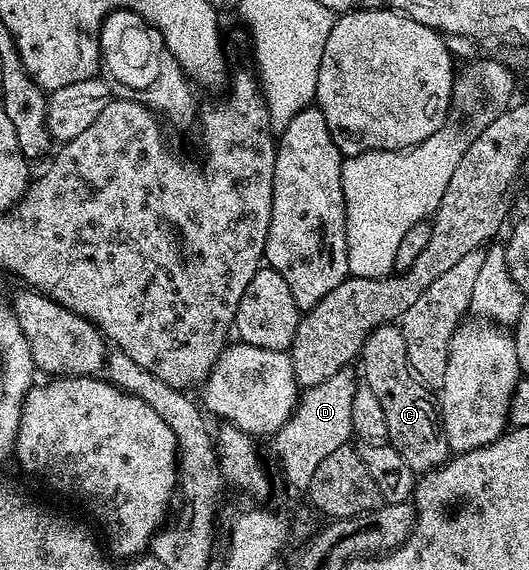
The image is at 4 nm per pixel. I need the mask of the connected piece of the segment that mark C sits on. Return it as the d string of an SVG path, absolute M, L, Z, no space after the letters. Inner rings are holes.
M399 323L379 324L366 338L358 357L358 364L364 367L363 383L374 390L382 411L386 414L387 443L402 454L406 466L417 474L432 471L440 467L450 458L448 439L444 433L444 425L440 423L440 409L437 401L419 380L406 358L406 338L402 334Z

